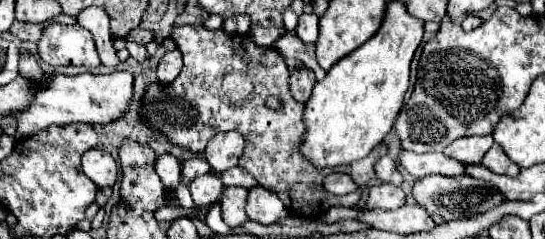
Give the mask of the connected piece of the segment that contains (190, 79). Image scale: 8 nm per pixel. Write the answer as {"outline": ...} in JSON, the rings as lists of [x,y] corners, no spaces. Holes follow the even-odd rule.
{"outline":[[[202,23],[176,27],[172,31],[172,39],[176,41],[178,49],[184,55],[184,69],[180,71],[180,75],[176,77],[176,81],[172,85],[166,87],[162,83],[156,83],[156,85],[148,87],[142,113],[150,125],[158,127],[172,143],[182,145],[186,149],[192,149],[194,153],[202,153],[206,149],[206,143],[218,131],[232,131],[232,129],[240,131],[246,139],[246,149],[244,149],[244,155],[240,157],[240,167],[246,169],[248,173],[252,173],[262,187],[276,193],[278,199],[286,205],[286,209],[294,215],[298,213],[302,217],[320,219],[328,211],[328,207],[332,207],[332,205],[346,205],[346,207],[358,205],[362,191],[376,177],[374,163],[382,155],[386,155],[386,145],[380,143],[366,159],[360,159],[360,161],[352,163],[350,167],[342,169],[342,173],[348,173],[354,179],[354,183],[358,185],[358,191],[348,193],[344,197],[330,195],[328,191],[324,191],[322,181],[332,169],[316,169],[310,163],[306,163],[306,159],[302,159],[302,155],[298,155],[298,143],[302,141],[302,135],[304,135],[304,123],[302,123],[304,105],[298,103],[290,95],[290,89],[288,89],[290,71],[288,71],[282,55],[274,47],[258,47],[254,43],[238,43],[238,35],[226,35],[222,29],[208,31],[208,29],[204,29]],[[268,97],[280,99],[282,109],[274,111],[274,109],[266,107]]]}

